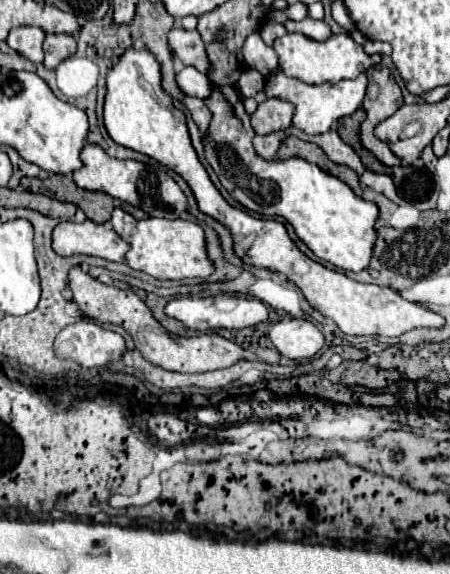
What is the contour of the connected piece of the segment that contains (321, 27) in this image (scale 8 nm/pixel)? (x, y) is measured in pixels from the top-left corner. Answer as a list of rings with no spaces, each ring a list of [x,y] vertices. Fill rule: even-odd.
[[[303,19],[303,21],[287,21],[285,23],[285,27],[287,27],[287,31],[297,31],[297,33],[303,33],[303,35],[307,35],[307,37],[315,37],[315,39],[319,39],[319,41],[323,41],[323,39],[327,39],[327,37],[331,37],[331,29],[323,23],[323,21],[313,21],[313,19]]]

